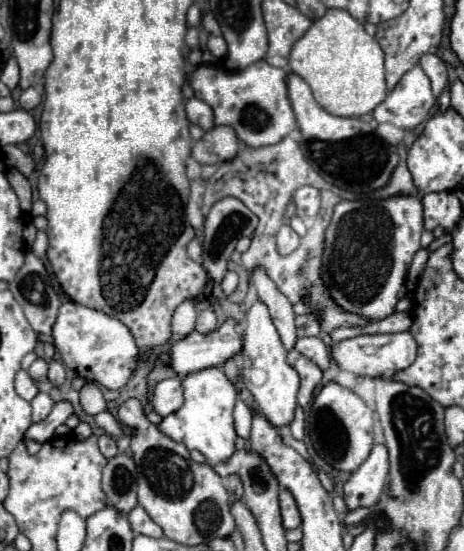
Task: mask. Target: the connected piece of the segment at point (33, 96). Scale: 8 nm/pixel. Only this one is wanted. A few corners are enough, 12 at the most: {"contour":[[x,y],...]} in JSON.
{"contour":[[34,87],[22,91],[20,105],[26,111],[38,107],[40,91]]}

